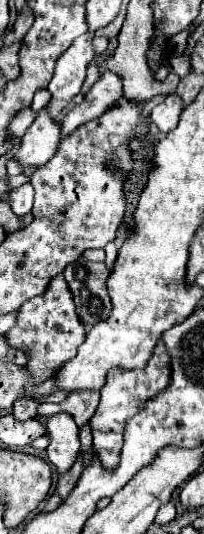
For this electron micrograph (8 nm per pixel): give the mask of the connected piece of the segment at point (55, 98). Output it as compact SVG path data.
M88 31L78 39L74 39L74 43L56 63L56 73L48 85L52 99L46 105L46 113L52 119L58 119L60 113L70 105L72 97L76 97L82 89L82 83L86 79L86 69L90 61L96 57L92 37L94 37L92 31Z

